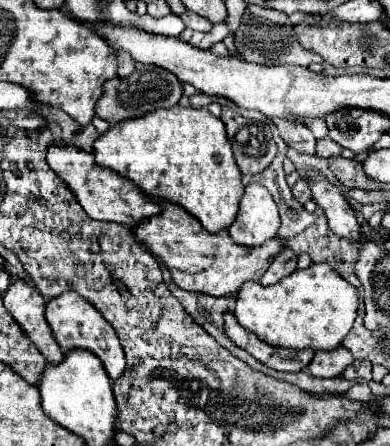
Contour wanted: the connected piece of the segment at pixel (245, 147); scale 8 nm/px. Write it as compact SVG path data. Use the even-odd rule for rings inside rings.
M228 106L222 108L222 122L226 124L226 132L228 132L228 140L232 144L234 150L234 158L236 164L240 168L242 174L260 174L264 168L268 168L268 164L274 160L276 156L276 142L272 140L272 132L268 122L260 122L260 120L250 120L240 116L238 112L230 110Z

